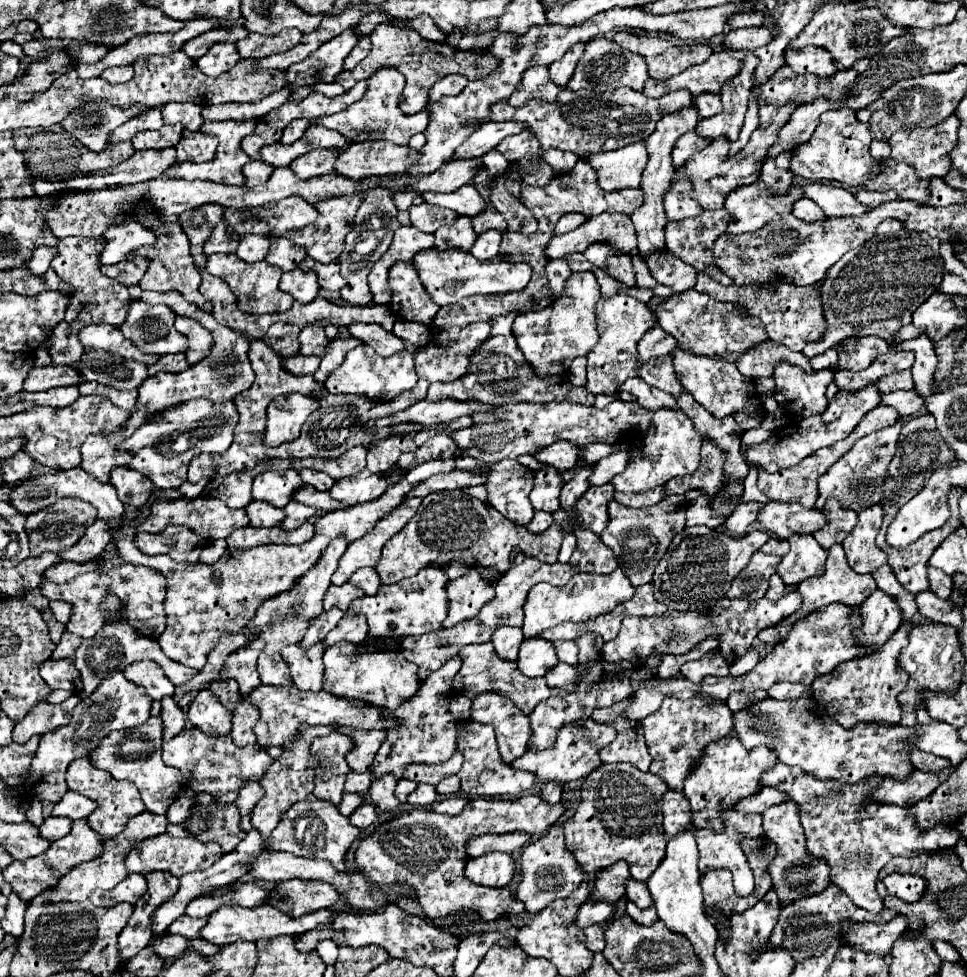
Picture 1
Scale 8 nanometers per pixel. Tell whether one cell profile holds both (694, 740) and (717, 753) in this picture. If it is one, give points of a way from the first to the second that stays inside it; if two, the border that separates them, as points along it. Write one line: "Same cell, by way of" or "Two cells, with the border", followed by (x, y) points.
Two cells, with the border (684, 791), (685, 780), (688, 780), (692, 769), (700, 763), (705, 748), (708, 748), (709, 744), (718, 743), (718, 741), (726, 739)

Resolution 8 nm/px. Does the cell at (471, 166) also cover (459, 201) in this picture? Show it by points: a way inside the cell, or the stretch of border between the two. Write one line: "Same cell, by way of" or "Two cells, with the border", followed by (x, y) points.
Two cells, with the border (422, 194), (423, 192), (428, 191), (451, 193), (456, 192), (457, 190), (459, 190), (459, 188), (465, 187), (466, 185), (472, 185)

